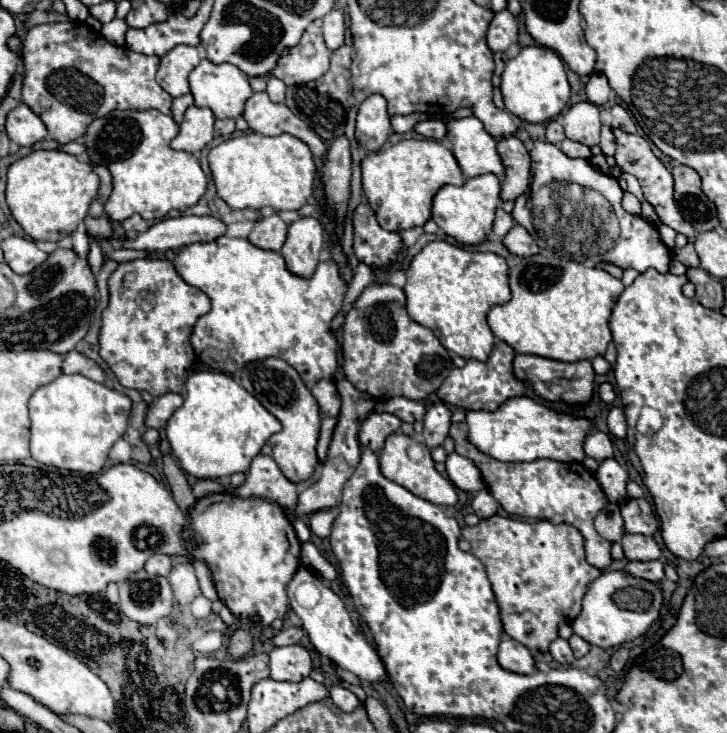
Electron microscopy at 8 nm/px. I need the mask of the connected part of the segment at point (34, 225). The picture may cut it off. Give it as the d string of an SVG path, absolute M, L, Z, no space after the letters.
M33 150L15 160L7 170L7 204L13 218L33 240L57 242L65 234L71 234L87 216L97 192L99 176L91 164L63 150Z

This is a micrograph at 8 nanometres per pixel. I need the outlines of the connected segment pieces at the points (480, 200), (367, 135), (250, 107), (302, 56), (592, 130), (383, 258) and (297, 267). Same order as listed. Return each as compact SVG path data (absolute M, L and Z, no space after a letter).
M483 174L465 180L463 186L443 186L433 198L433 220L451 238L461 244L481 244L493 230L495 210L501 202L501 182L497 176Z
M371 94L359 106L355 138L367 152L377 152L389 140L389 132L391 122L387 114L387 102L379 94Z
M253 92L253 96L245 102L243 118L257 134L279 136L283 132L289 132L289 134L301 138L313 150L317 168L321 170L321 166L323 166L321 156L325 152L323 140L315 132L311 132L303 124L303 120L297 118L285 104L273 104L265 92Z
M305 30L297 46L291 46L291 48L283 50L283 54L279 56L275 68L269 72L269 76L275 76L275 78L283 80L287 86L313 82L313 80L317 80L319 76L323 76L329 70L329 60L331 60L331 50L325 46L323 36Z
M579 102L573 104L565 114L563 114L563 128L565 136L569 140L587 144L589 148L599 144L599 132L601 132L601 118L599 118L599 108L591 102Z
M359 204L355 208L353 236L355 256L377 270L389 270L403 250L401 234L383 230L375 218L375 210L369 204Z
M315 216L299 218L289 226L287 240L281 248L287 268L297 276L309 278L319 264L323 244L325 244L325 230L321 222Z

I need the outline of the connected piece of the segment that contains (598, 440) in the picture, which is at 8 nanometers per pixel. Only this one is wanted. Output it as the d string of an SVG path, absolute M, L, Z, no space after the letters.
M591 432L585 440L585 454L595 460L605 460L613 456L613 444L611 438L605 432Z

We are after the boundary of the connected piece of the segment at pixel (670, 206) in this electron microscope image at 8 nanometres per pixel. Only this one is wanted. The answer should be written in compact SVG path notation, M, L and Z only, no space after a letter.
M613 128L613 134L615 134L615 140L617 140L617 154L615 154L615 160L617 160L617 164L621 166L621 170L631 172L631 174L639 180L639 184L641 184L641 188L643 188L643 196L645 196L645 200L655 208L659 220L661 220L663 224L671 226L675 232L681 232L681 234L687 236L687 244L685 244L683 248L675 248L675 250L673 250L673 258L679 260L679 262L683 262L685 266L699 266L699 256L697 256L695 246L693 246L697 232L695 232L695 228L693 228L687 220L683 220L683 216L681 216L679 210L677 210L677 204L675 204L675 198L673 198L673 176L671 176L671 172L669 172L669 170L665 168L665 164L653 154L649 142L647 142L643 136L639 136L639 134L627 134L627 132L623 132L621 128Z

